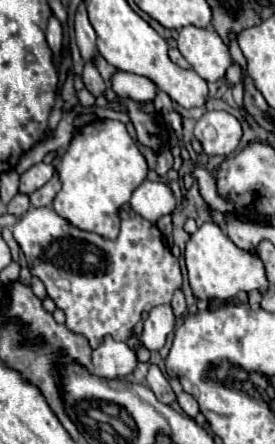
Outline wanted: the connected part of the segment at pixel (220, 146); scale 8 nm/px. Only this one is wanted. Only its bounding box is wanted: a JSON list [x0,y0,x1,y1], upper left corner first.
[195,111,241,157]

